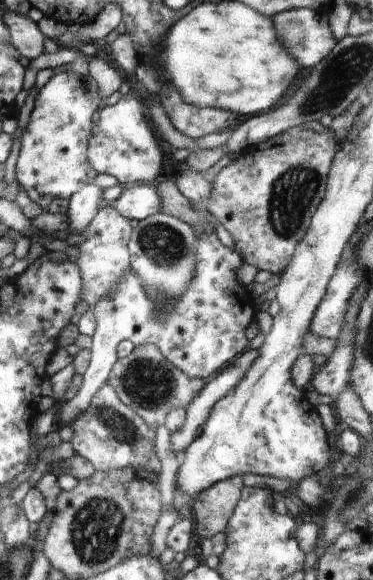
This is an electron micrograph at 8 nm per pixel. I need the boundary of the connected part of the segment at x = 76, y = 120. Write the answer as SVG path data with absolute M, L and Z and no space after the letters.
M72 70L55 71L49 81L38 91L35 104L28 119L28 127L22 133L21 147L16 161L16 179L34 203L42 207L43 212L66 214L70 197L80 191L84 185L94 183L97 173L88 161L89 137L94 131L94 113L99 109L100 89L90 74L80 76Z

